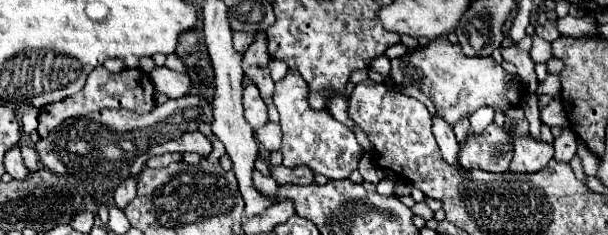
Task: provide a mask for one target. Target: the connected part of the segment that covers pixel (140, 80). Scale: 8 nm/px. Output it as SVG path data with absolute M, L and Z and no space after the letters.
M97 66L87 76L85 88L81 92L61 100L61 102L53 102L53 104L39 110L39 128L37 128L37 132L39 132L41 138L45 138L51 130L61 126L63 120L75 118L75 116L85 116L85 114L91 114L91 112L99 112L103 108L129 108L133 112L149 112L153 106L155 106L155 102L153 102L153 84L151 84L147 74L143 74L141 70L129 70L129 68L125 68L119 74L111 74L103 66Z

